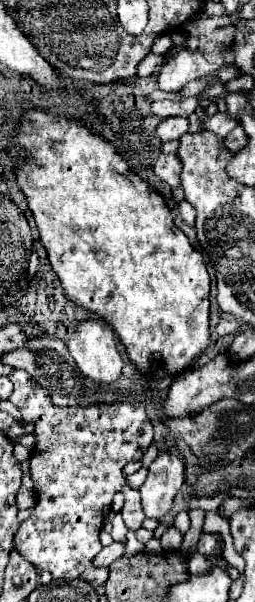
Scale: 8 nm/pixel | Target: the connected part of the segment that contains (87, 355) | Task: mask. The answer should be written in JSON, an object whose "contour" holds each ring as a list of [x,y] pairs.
{"contour":[[[83,322],[67,342],[69,354],[85,378],[95,384],[109,384],[121,376],[123,358],[117,352],[115,334],[101,322]]]}

